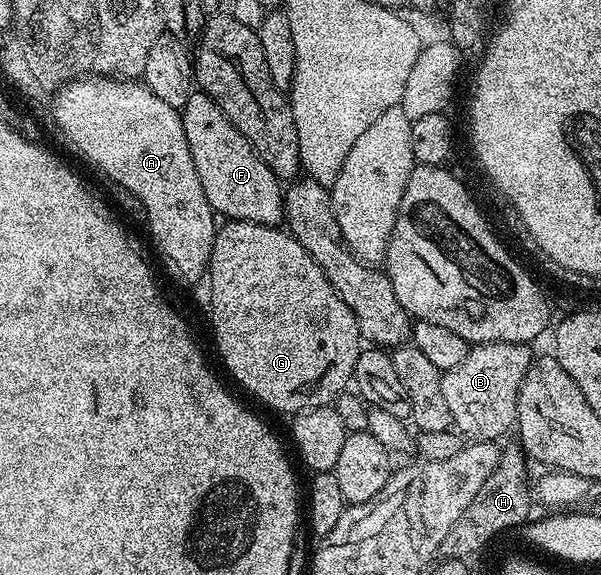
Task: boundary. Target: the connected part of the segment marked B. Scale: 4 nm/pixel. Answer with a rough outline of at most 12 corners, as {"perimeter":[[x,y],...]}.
{"perimeter":[[477,344],[443,373],[461,433],[513,431],[534,359],[526,344]]}

